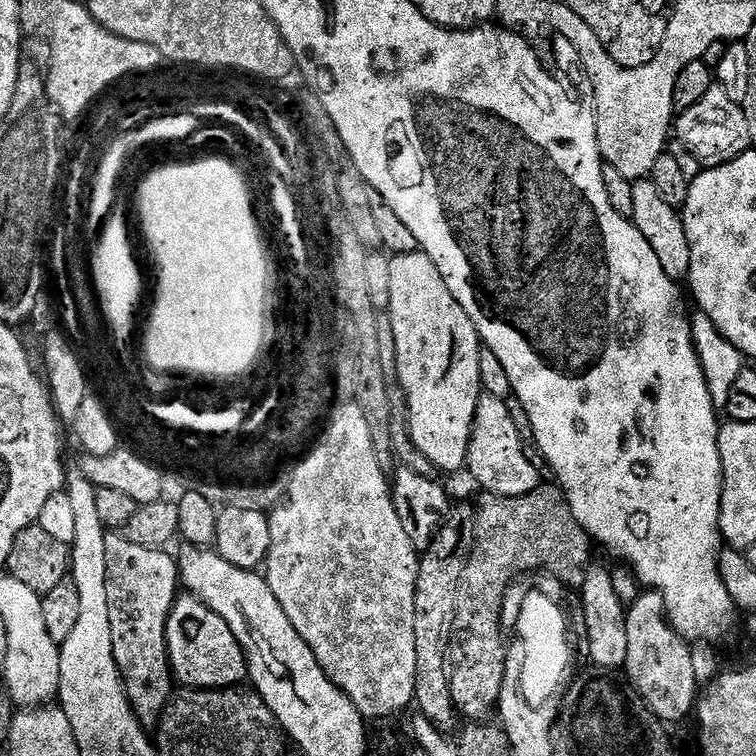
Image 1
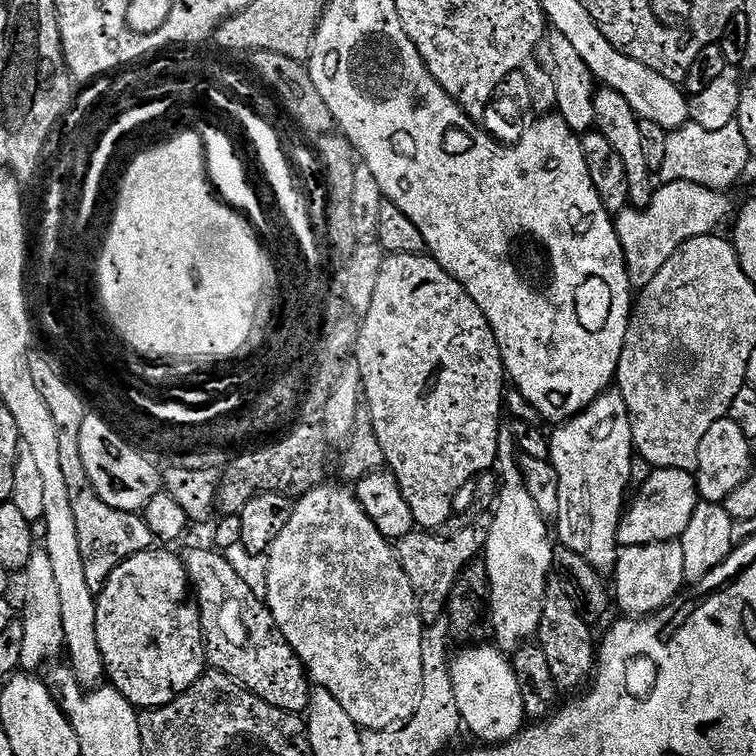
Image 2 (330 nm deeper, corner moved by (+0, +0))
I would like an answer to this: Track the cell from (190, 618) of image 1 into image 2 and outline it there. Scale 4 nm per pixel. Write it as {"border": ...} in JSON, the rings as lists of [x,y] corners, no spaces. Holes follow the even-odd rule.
{"border":[[[149,550],[134,554],[110,574],[106,586],[96,597],[96,629],[98,650],[102,650],[104,670],[111,687],[122,693],[137,710],[161,708],[178,698],[206,671],[204,631],[200,610],[195,603],[188,604],[190,581],[184,561],[172,550]]]}

